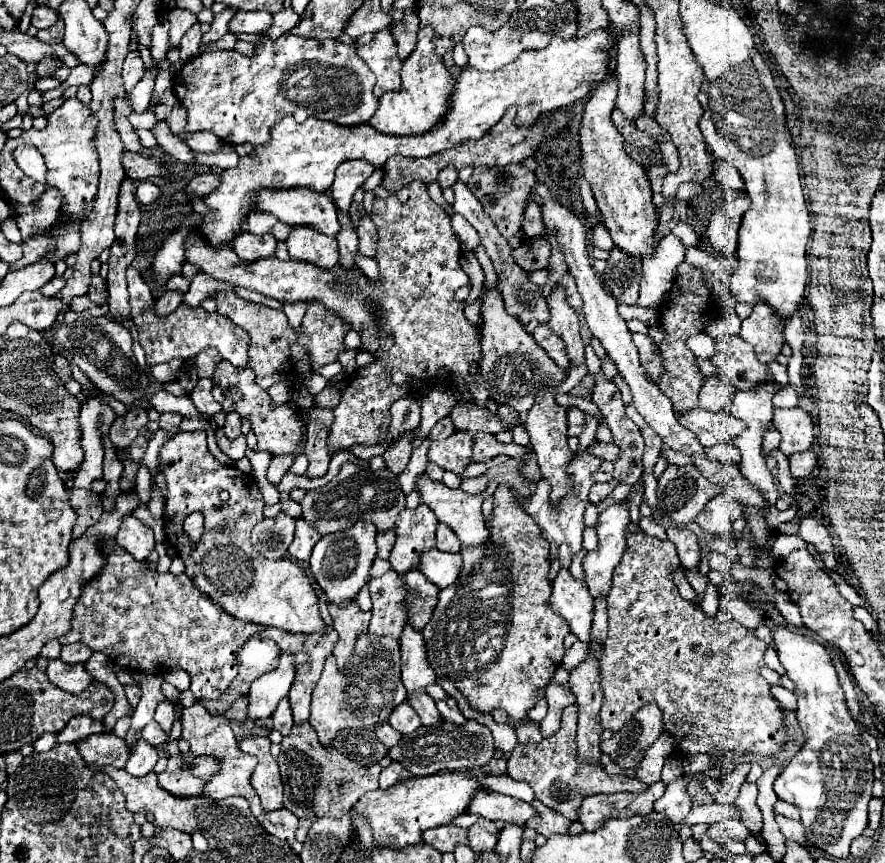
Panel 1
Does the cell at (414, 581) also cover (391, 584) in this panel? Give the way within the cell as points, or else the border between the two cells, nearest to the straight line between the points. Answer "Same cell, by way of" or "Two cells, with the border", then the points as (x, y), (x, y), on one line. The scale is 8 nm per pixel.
Two cells, with the border (400, 573), (400, 577), (404, 582), (404, 589), (406, 590), (406, 598), (404, 599), (403, 606), (405, 607), (407, 613), (408, 623)

